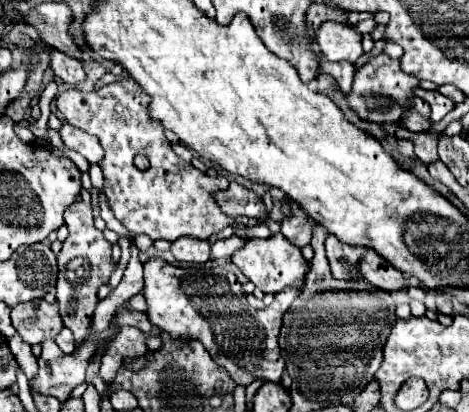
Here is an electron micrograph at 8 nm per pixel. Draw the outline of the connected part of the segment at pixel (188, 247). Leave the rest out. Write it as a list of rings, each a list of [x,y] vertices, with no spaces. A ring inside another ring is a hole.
[[[183,236],[171,244],[171,252],[173,252],[175,260],[179,260],[179,262],[199,264],[199,262],[207,262],[211,258],[211,244],[207,240]]]

